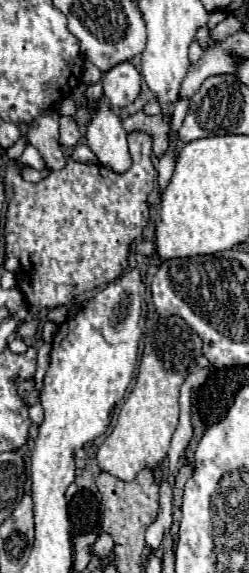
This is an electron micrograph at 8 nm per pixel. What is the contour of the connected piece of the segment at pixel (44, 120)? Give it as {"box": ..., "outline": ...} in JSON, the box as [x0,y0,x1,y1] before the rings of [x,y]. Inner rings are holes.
{"box":[27,113,65,171],"outline":[[[43,113],[27,127],[27,139],[35,145],[51,171],[65,167],[65,157],[59,145],[59,113]]]}

